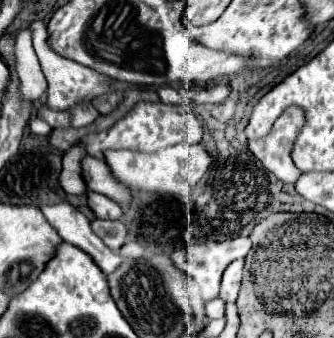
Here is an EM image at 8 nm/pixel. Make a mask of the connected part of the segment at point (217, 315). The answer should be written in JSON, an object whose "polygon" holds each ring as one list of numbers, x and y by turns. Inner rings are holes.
{"polygon":[[214,299,214,301,206,303,206,317,208,319,222,319,224,317,224,301]]}

